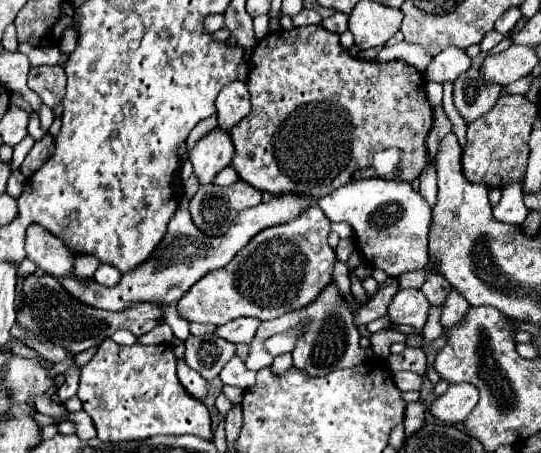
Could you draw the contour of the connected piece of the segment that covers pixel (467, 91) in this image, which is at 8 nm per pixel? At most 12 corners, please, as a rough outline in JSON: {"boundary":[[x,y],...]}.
{"boundary":[[478,67],[454,81],[454,107],[472,123],[496,105],[500,91]]}

